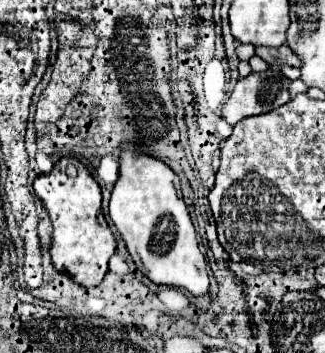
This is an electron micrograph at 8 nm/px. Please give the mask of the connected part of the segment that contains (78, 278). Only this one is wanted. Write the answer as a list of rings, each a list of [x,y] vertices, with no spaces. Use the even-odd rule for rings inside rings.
[[[60,158],[50,174],[40,174],[34,180],[34,190],[40,196],[40,200],[44,202],[52,226],[54,226],[54,234],[52,234],[52,264],[56,266],[58,272],[66,272],[72,276],[74,282],[82,284],[82,286],[96,286],[102,282],[104,274],[108,272],[108,260],[116,250],[116,236],[112,234],[104,214],[102,214],[102,190],[98,186],[98,182],[94,180],[94,176],[88,172],[88,168],[78,162],[76,158]],[[74,164],[78,168],[76,178],[70,178],[66,174],[66,166]]]

